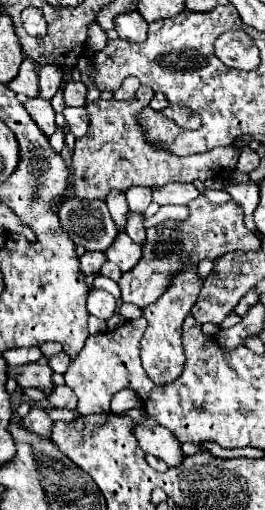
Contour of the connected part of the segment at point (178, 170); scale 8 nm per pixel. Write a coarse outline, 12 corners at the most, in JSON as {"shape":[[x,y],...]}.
{"shape":[[153,94],[85,103],[73,195],[205,181],[237,165],[233,145],[155,151],[136,119]]}

